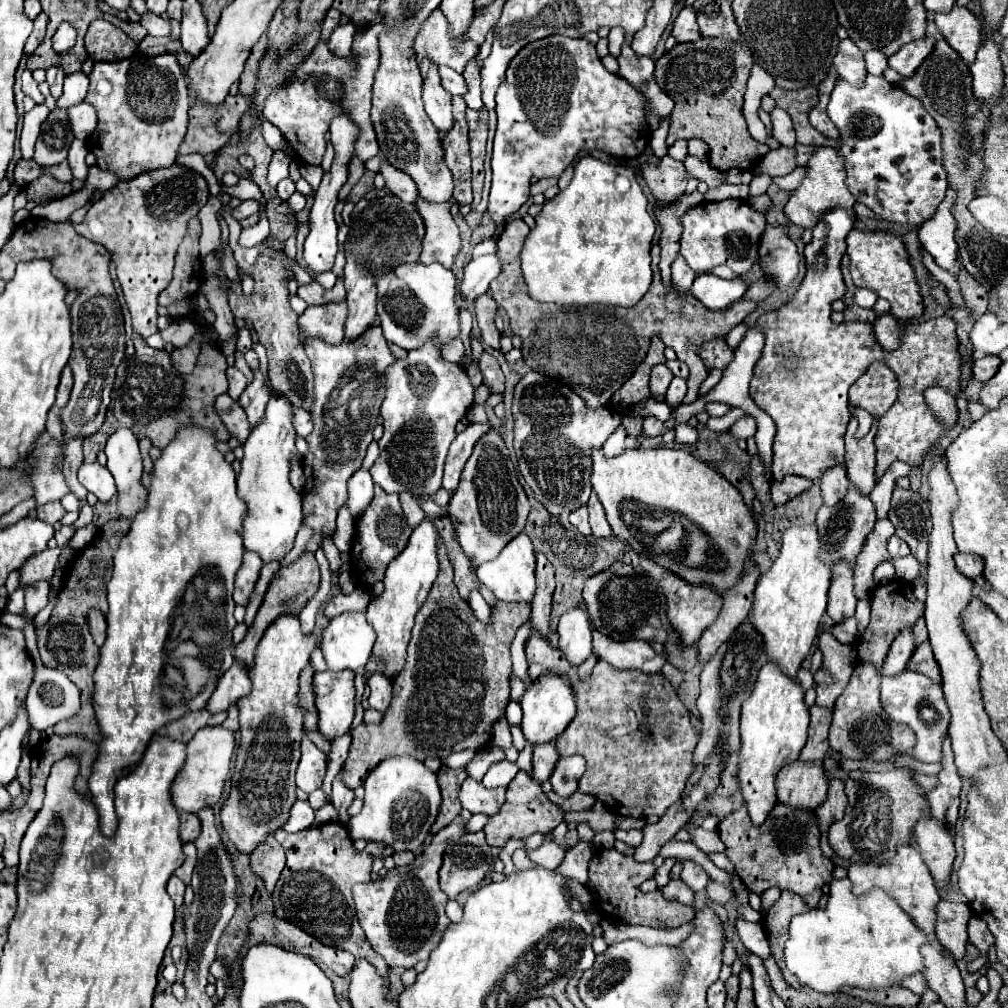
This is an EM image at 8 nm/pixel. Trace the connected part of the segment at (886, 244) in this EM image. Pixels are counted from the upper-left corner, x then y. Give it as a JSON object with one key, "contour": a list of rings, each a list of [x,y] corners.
{"contour":[[[851,230],[847,236],[847,254],[851,258],[853,282],[861,288],[873,290],[877,296],[891,302],[891,314],[903,320],[911,320],[923,314],[923,300],[919,294],[919,284],[915,280],[913,266],[909,264],[905,246],[899,236],[889,232],[867,232]]]}

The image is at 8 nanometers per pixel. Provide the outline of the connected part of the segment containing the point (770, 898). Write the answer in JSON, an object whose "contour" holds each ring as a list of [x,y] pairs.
{"contour":[[[767,890],[765,894],[761,894],[761,916],[765,918],[767,916],[767,910],[771,908],[771,904],[779,898],[779,890]]]}

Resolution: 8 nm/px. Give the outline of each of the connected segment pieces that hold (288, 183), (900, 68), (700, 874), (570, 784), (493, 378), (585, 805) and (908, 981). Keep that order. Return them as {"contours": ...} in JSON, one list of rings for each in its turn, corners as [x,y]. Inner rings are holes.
{"contours":[[[[283,178],[279,184],[277,184],[277,194],[281,200],[287,200],[291,194],[295,192],[295,182],[291,178]]],[[[925,36],[917,42],[909,42],[901,46],[897,54],[889,56],[889,66],[903,76],[913,76],[913,72],[921,66],[921,62],[933,52],[933,46],[935,46],[935,38],[931,36]]],[[[681,860],[683,862],[683,870],[681,870],[681,880],[693,890],[693,892],[701,892],[705,890],[705,886],[709,884],[709,876],[703,870],[703,866],[691,862],[691,860]]],[[[581,756],[559,758],[549,782],[553,784],[555,794],[561,798],[569,798],[577,790],[577,782],[585,772],[585,760]]],[[[487,352],[481,354],[479,368],[481,368],[481,374],[483,374],[483,382],[491,388],[493,394],[495,392],[505,392],[505,376],[499,368],[499,362],[491,354],[487,354]]],[[[549,792],[549,798],[553,800],[553,802],[557,802],[557,806],[561,806],[565,812],[569,812],[569,810],[589,810],[589,808],[593,808],[593,804],[595,804],[595,798],[593,796],[587,796],[587,794],[583,794],[583,792],[575,792],[569,800],[561,800],[561,798],[557,798],[553,792]]],[[[911,974],[911,976],[905,976],[899,984],[901,984],[901,986],[905,986],[905,988],[909,988],[909,990],[913,990],[917,996],[923,996],[923,992],[925,992],[925,988],[927,988],[925,978],[923,978],[921,974]]]]}

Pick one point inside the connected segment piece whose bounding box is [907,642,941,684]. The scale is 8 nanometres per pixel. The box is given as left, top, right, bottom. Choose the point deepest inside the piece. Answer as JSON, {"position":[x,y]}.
{"position":[923,661]}

